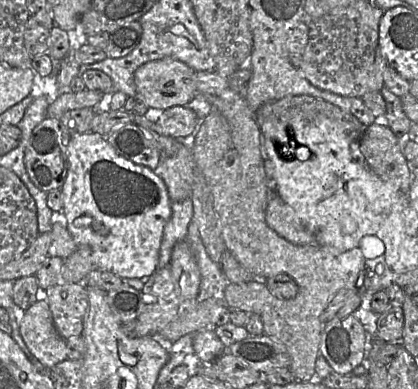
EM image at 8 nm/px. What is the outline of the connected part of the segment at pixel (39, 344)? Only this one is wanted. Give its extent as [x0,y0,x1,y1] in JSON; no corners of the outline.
[20,299,67,368]

